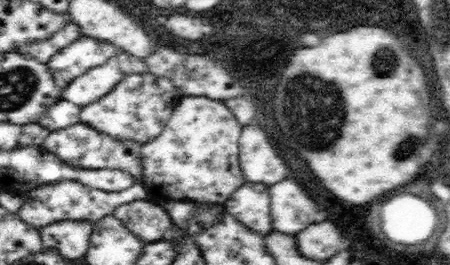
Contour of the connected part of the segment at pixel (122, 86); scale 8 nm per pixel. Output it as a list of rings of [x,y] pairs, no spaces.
[[[151,72],[133,73],[121,79],[114,90],[109,91],[104,98],[81,107],[79,119],[80,123],[104,136],[109,136],[112,140],[118,142],[127,140],[143,145],[152,142],[152,139],[164,130],[182,96],[182,90],[178,92],[178,88],[169,78]]]

